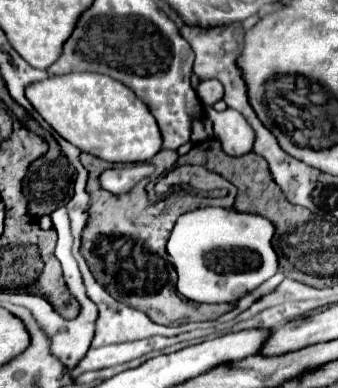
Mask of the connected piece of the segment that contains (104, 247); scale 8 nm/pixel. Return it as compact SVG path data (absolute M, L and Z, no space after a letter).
M82 154L80 160L88 170L88 192L92 196L90 220L82 234L82 256L86 258L98 284L104 286L112 298L128 304L130 308L144 310L158 324L216 320L234 308L234 304L196 304L176 292L176 270L166 252L170 236L166 230L166 210L164 206L152 206L144 190L152 176L140 180L140 184L136 184L130 192L116 196L104 190L98 180L112 164L92 154Z

